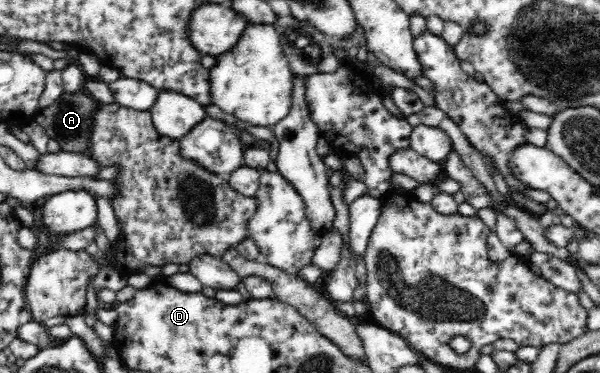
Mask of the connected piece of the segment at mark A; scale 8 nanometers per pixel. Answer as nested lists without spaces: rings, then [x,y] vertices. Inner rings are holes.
[[[85,88],[72,92],[64,89],[51,105],[39,109],[35,114],[35,121],[47,132],[50,140],[57,141],[60,151],[87,154],[93,139],[95,113],[100,107],[101,104]]]

